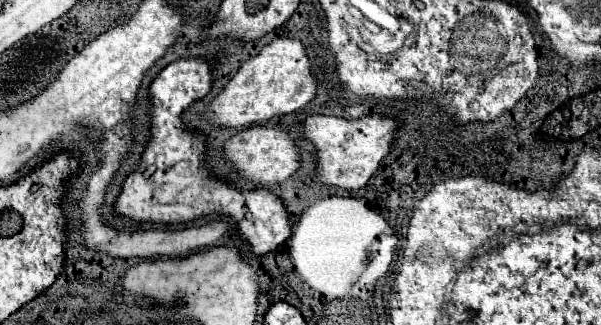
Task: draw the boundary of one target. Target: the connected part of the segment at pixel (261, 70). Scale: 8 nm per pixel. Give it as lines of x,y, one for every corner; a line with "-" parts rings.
276,37
256,57
240,67
226,89
208,103
206,115
226,127
266,123
272,117
304,109
316,97
316,87
318,81
312,75
312,65
302,41
292,37

